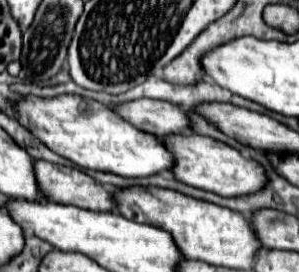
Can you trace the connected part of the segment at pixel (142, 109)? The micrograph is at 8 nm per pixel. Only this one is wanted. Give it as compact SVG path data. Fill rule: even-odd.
M134 99L112 107L114 113L130 121L136 129L152 133L156 137L168 133L184 133L190 127L190 121L184 111L176 105L160 99Z

